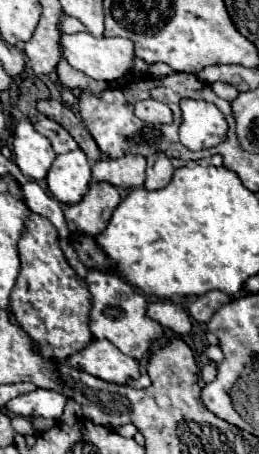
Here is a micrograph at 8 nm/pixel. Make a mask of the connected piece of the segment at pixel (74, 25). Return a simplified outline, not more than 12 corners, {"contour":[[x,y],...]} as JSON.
{"contour":[[63,16],[61,32],[85,31],[77,18]]}

